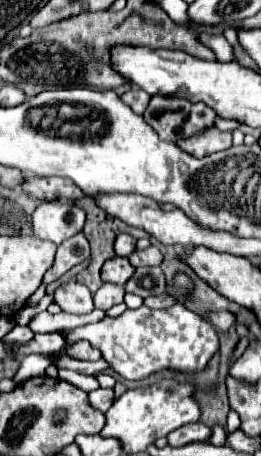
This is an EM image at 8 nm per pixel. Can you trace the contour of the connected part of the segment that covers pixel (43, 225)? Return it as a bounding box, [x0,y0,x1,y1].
[31,201,85,245]

